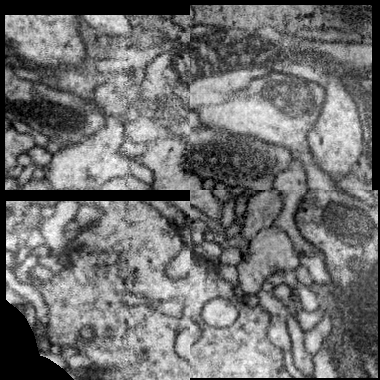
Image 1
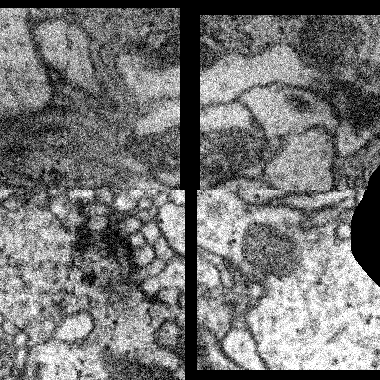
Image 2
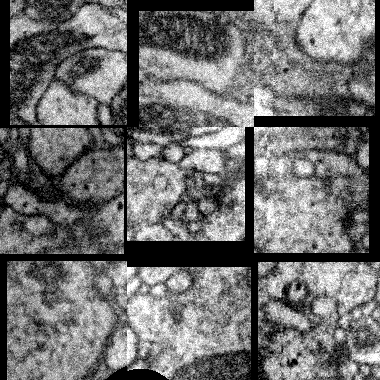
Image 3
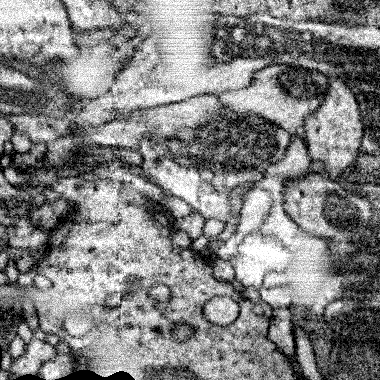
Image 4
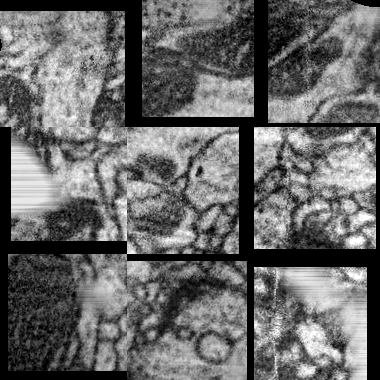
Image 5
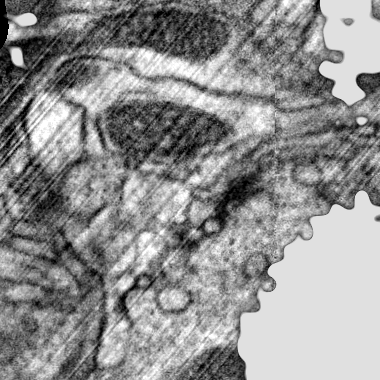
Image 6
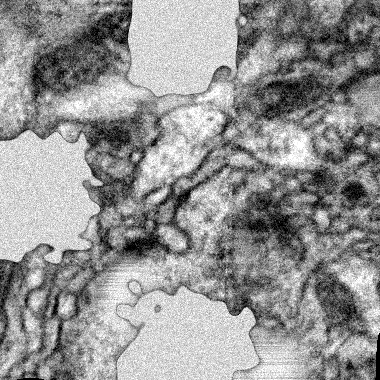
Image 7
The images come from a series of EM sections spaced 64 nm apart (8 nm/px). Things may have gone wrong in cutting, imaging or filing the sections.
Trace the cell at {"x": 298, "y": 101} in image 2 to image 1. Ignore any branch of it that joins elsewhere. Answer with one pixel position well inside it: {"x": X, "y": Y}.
{"x": 278, "y": 110}

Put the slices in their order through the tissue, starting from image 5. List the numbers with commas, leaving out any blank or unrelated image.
5, 7, 1, 4, 6, 3, 2

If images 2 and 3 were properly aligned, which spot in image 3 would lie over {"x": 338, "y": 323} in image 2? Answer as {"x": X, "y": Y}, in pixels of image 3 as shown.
{"x": 33, "y": 319}

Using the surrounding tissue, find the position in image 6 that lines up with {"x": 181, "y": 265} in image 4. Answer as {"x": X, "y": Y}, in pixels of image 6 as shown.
{"x": 211, "y": 252}

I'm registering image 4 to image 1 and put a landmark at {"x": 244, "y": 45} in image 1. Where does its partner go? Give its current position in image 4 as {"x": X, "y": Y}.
{"x": 240, "y": 33}

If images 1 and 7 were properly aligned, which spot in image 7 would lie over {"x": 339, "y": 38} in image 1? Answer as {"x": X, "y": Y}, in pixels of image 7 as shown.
{"x": 11, "y": 7}

